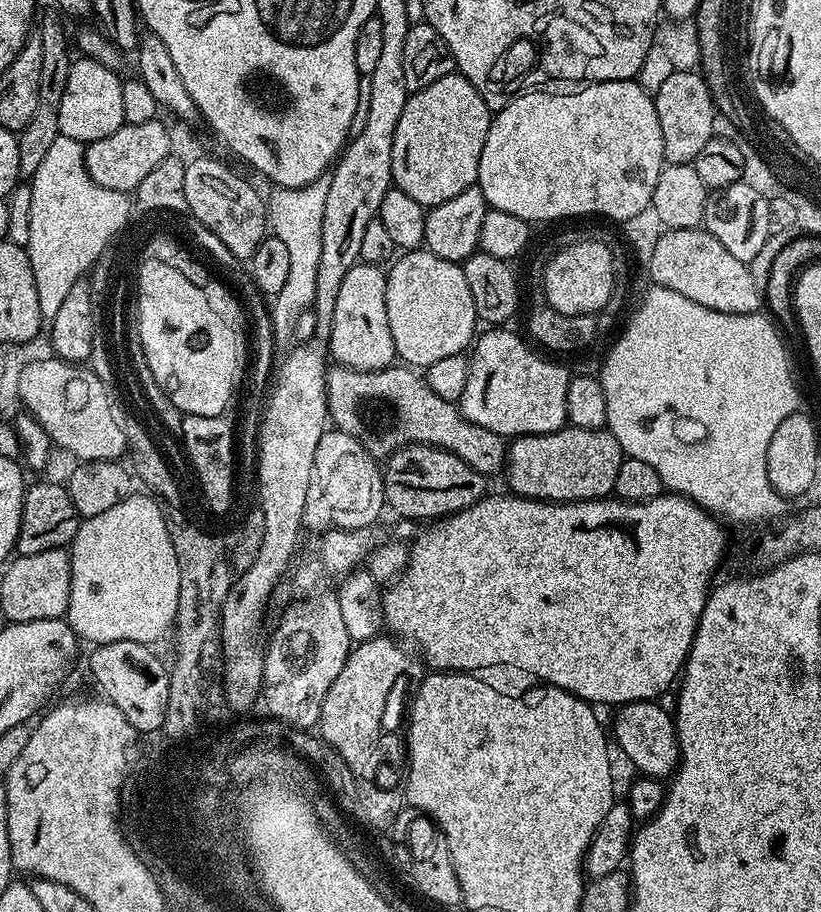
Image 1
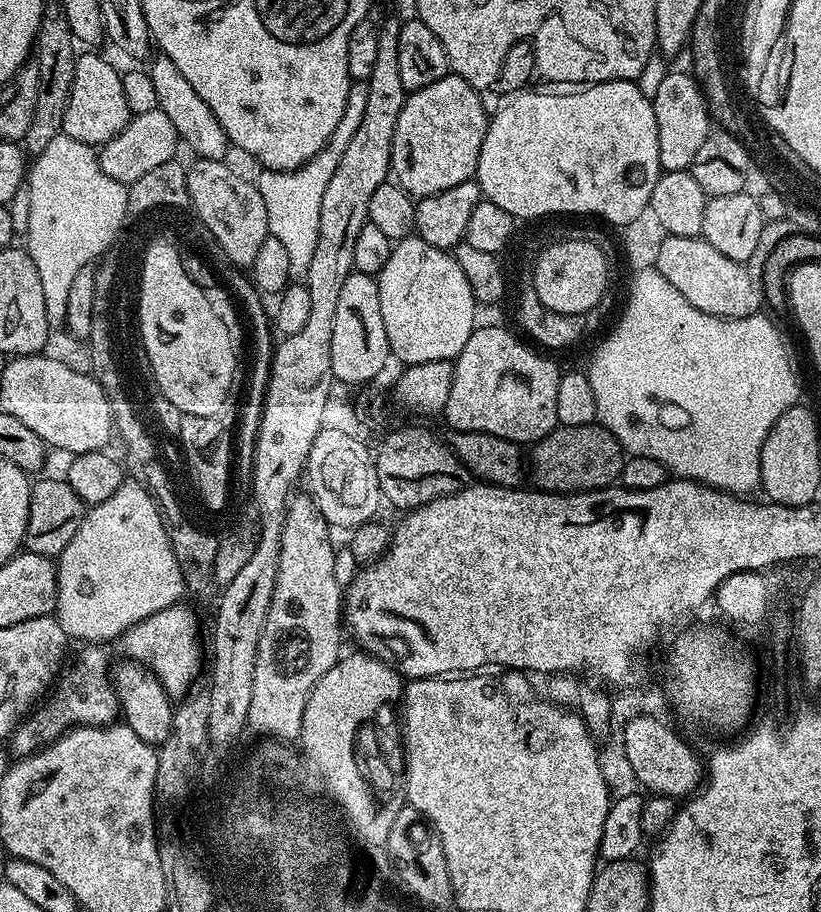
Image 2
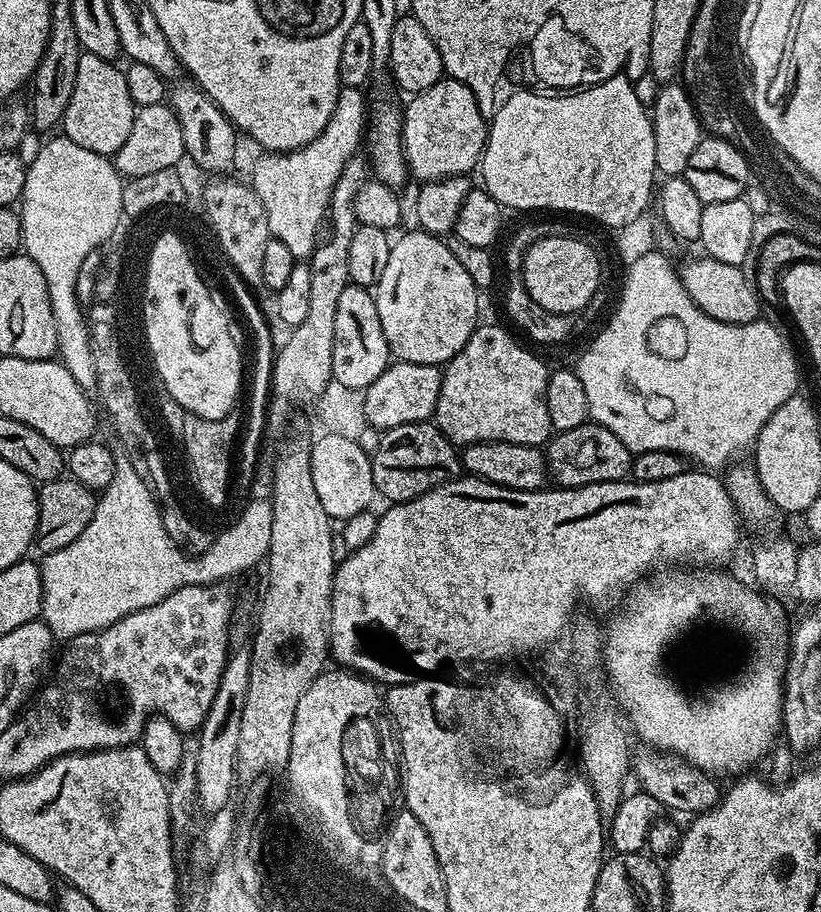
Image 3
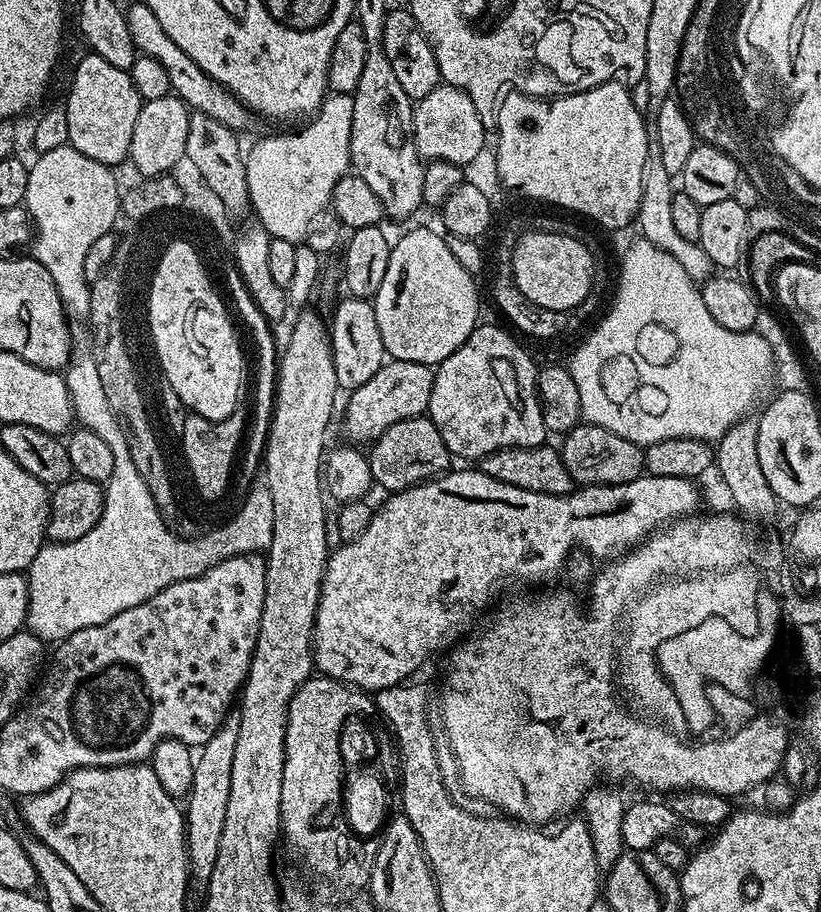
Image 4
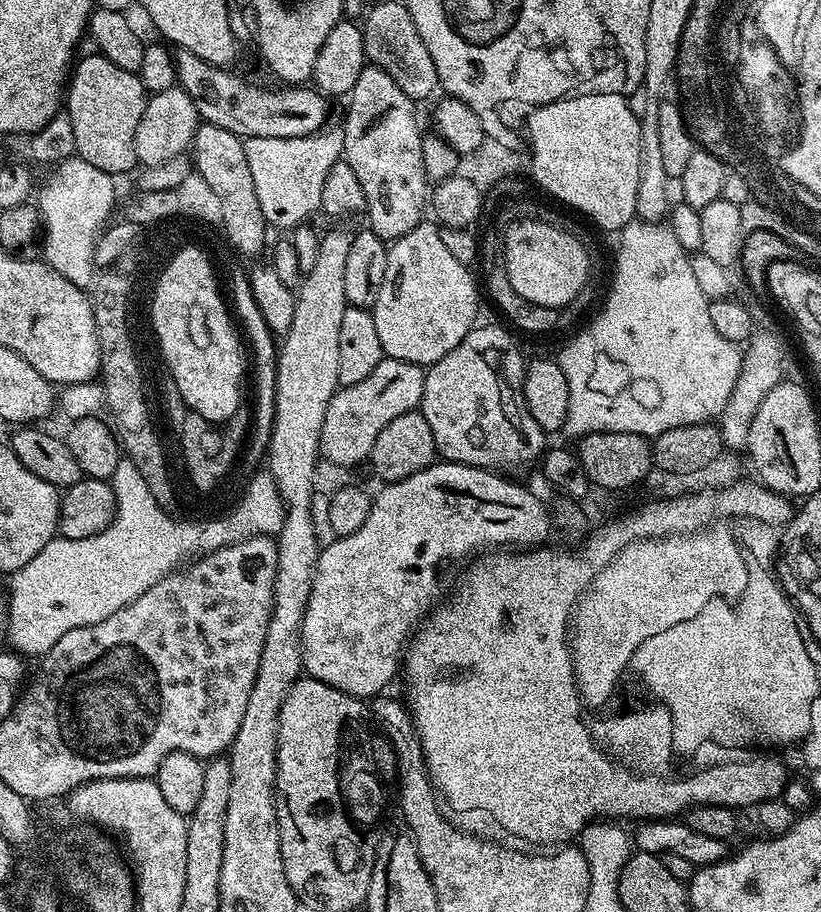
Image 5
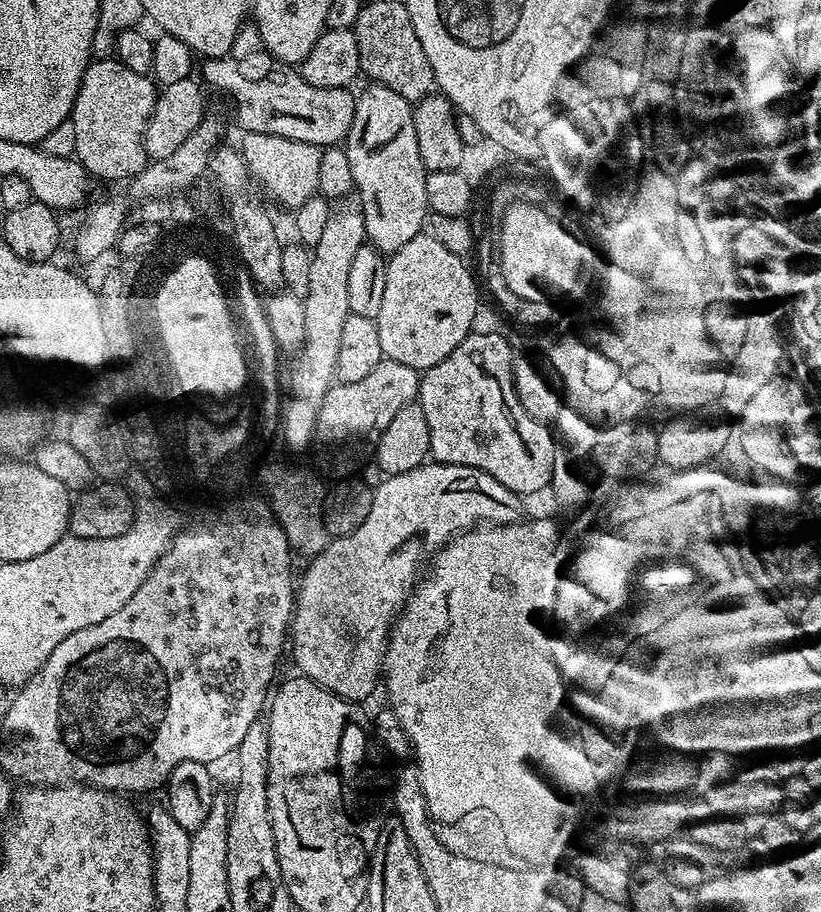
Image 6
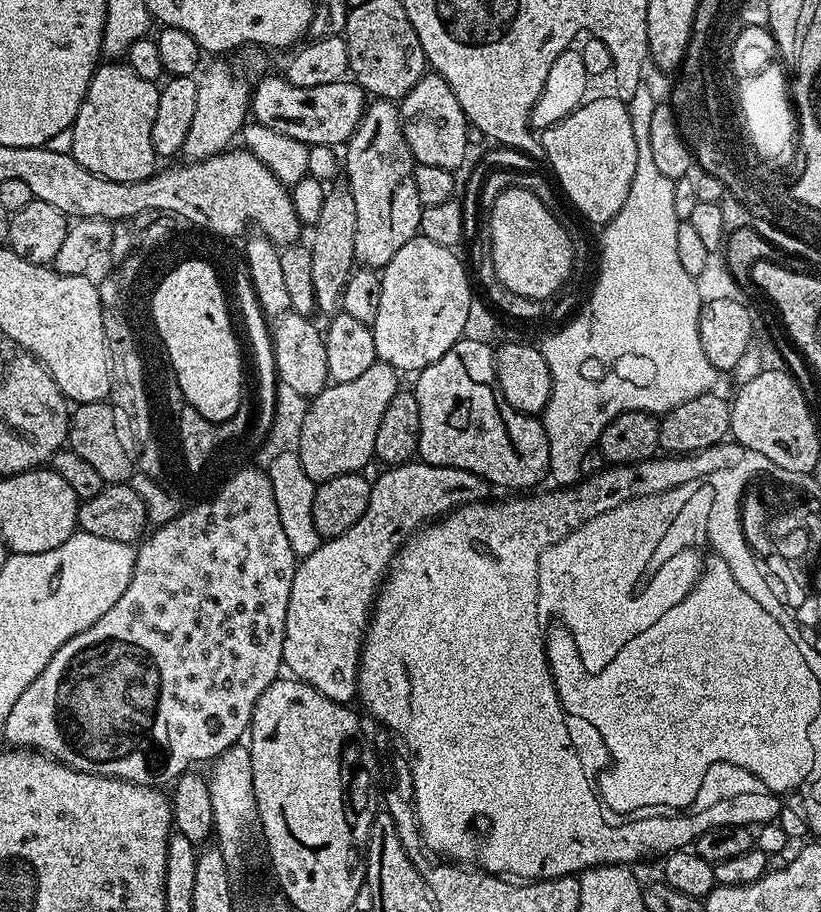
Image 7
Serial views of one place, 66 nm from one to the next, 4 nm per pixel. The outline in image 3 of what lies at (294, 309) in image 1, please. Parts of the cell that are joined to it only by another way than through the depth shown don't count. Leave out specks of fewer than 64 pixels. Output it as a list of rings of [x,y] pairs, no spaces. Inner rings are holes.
[[[341,87],[340,97],[334,106],[332,121],[306,146],[293,152],[260,154],[252,168],[252,189],[262,198],[266,209],[266,222],[273,240],[282,242],[298,262],[311,257],[321,235],[320,223],[325,223],[332,191],[352,156],[362,144],[362,125],[366,120],[366,96],[358,88]]]

